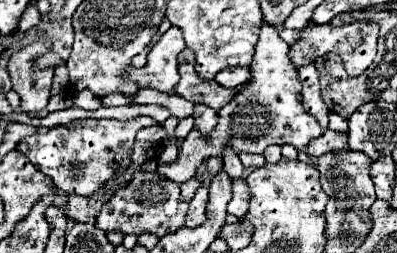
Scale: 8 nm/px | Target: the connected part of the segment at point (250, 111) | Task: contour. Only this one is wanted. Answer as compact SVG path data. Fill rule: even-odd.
M262 21L254 63L250 67L252 77L238 93L238 97L234 97L226 107L222 107L220 119L218 119L218 131L214 131L214 139L206 143L206 139L202 139L198 131L190 131L180 145L178 159L174 163L160 165L156 169L158 177L184 183L195 175L198 167L208 157L222 155L226 143L230 143L236 153L240 151L262 153L268 145L284 145L284 143L290 143L296 149L304 149L312 139L320 137L324 129L318 125L318 121L312 115L304 111L298 69L290 63L286 51L288 51L288 43L280 39L278 29L268 21Z

